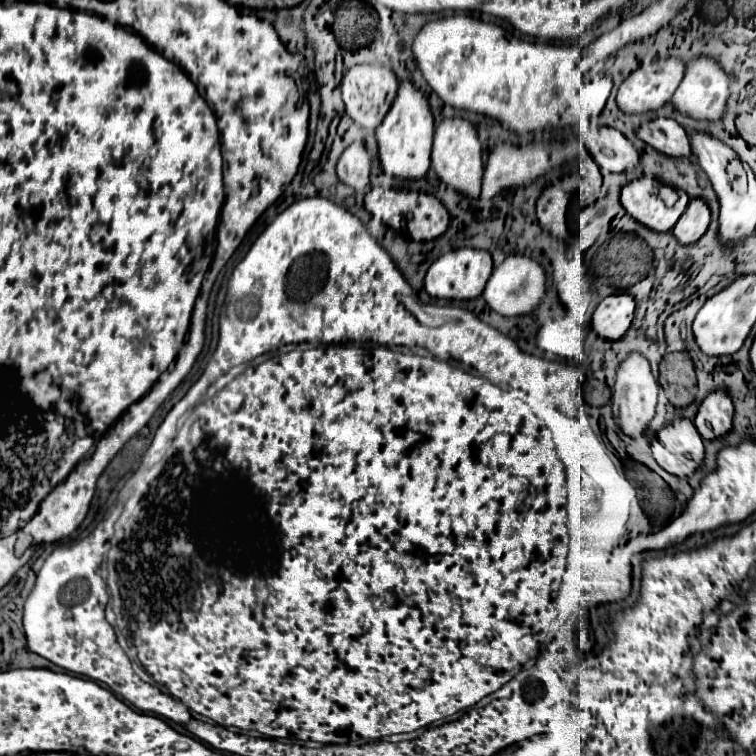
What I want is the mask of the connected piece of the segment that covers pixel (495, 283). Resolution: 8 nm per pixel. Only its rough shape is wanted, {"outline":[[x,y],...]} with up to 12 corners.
{"outline":[[511,255],[493,271],[483,297],[511,317],[543,299],[543,267]]}

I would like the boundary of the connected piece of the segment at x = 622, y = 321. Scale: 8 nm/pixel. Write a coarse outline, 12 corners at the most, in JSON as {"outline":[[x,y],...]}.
{"outline":[[629,293],[605,297],[593,313],[593,331],[621,339],[633,321]]}

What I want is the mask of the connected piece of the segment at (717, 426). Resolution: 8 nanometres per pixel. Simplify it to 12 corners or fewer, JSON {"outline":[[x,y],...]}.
{"outline":[[709,393],[699,405],[695,427],[717,439],[733,423],[729,393]]}

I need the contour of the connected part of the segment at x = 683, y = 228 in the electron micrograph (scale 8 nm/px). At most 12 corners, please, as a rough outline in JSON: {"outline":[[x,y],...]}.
{"outline":[[689,201],[673,227],[683,245],[707,231],[711,209],[707,201]]}

